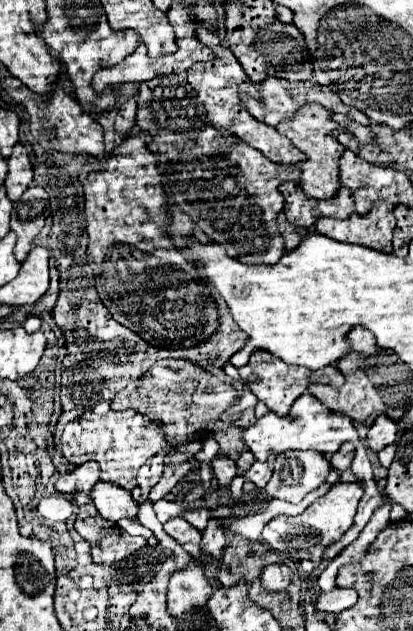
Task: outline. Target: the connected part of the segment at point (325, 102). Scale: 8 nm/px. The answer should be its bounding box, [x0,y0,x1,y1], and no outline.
[243,78,371,126]

